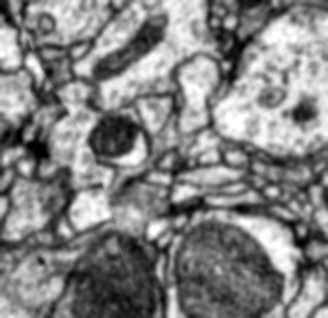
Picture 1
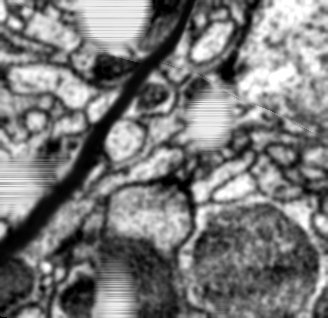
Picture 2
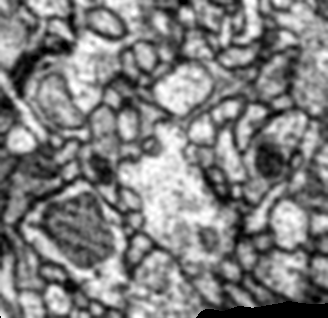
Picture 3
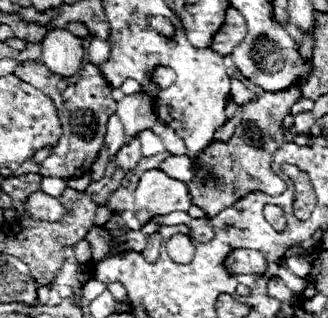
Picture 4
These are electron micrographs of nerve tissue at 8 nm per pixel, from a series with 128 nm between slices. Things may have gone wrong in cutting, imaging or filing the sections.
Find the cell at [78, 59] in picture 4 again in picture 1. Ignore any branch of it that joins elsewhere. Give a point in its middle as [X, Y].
[198, 80]

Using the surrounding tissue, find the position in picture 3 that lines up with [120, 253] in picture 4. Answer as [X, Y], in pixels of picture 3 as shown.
[228, 36]

